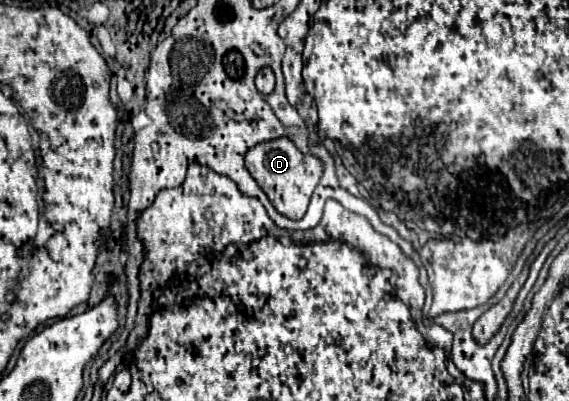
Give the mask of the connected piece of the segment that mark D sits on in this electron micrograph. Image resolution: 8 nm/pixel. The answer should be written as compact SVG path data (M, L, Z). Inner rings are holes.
M288 137L264 141L264 143L258 143L252 149L248 149L246 167L252 173L252 177L258 181L258 185L264 189L264 193L268 195L268 199L272 201L276 211L286 215L288 219L304 217L312 191L322 177L322 161L310 153L308 155L300 153Z

